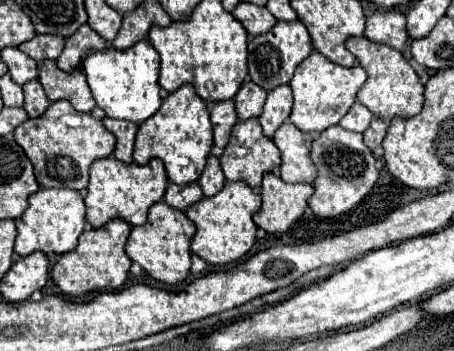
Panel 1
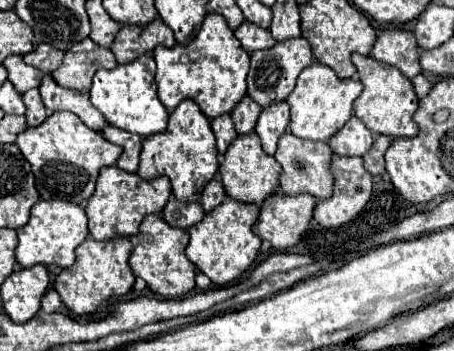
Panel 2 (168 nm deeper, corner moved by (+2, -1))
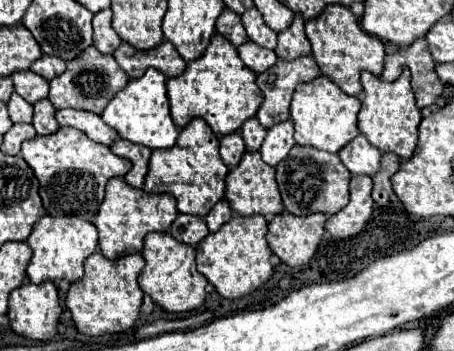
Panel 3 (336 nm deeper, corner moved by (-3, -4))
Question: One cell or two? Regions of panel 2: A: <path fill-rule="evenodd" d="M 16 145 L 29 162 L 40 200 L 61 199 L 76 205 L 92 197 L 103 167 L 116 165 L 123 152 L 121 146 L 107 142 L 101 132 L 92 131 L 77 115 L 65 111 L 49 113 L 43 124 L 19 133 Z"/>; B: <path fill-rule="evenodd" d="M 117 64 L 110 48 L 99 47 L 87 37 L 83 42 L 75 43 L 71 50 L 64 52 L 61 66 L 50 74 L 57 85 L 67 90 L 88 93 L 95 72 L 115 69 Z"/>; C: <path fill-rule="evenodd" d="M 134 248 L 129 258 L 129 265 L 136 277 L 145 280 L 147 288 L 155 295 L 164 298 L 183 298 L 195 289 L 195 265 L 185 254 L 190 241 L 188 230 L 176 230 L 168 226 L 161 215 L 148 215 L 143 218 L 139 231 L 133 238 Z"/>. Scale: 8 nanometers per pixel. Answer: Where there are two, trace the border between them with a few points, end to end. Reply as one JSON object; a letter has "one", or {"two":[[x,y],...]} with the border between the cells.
{"A":"one","B":"one","C":"one"}

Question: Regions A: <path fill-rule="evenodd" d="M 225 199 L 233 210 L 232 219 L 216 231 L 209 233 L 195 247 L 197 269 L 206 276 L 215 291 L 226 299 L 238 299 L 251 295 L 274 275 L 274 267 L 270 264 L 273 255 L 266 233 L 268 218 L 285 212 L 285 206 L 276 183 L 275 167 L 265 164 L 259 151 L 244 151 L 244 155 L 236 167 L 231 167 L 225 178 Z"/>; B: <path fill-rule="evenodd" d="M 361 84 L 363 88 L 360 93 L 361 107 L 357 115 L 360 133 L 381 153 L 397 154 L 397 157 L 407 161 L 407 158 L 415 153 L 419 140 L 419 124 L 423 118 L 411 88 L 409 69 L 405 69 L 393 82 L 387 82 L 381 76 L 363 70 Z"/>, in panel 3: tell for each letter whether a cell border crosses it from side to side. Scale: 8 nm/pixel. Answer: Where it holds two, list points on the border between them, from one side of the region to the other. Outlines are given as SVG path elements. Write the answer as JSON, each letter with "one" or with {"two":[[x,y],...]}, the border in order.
{"A":{"two":[[233,213],[237,212],[241,215],[261,213],[267,218]]},"B":"one"}

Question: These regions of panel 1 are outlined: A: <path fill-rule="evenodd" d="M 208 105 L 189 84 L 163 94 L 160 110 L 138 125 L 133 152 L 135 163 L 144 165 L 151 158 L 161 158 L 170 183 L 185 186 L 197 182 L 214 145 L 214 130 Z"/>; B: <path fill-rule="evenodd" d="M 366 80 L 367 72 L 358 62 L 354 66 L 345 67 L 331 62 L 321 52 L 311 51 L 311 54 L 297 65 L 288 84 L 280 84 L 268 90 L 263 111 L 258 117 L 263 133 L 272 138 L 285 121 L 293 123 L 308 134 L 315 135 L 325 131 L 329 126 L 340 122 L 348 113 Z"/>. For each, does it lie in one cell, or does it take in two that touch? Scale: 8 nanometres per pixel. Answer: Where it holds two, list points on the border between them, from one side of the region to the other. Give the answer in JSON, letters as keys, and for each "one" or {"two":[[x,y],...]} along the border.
{"A":"one","B":{"two":[[288,82],[293,96],[288,120]]}}

